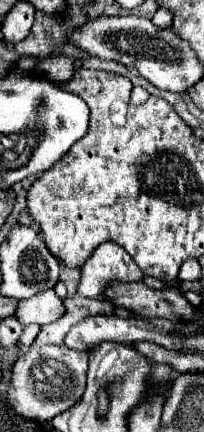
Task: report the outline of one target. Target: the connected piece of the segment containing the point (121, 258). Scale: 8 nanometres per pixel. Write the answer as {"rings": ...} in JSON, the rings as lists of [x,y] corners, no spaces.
{"rings":[[[103,242],[81,270],[77,294],[105,300],[105,288],[109,288],[113,282],[141,282],[143,278],[145,274],[135,266],[129,254],[121,250],[121,246]]]}

